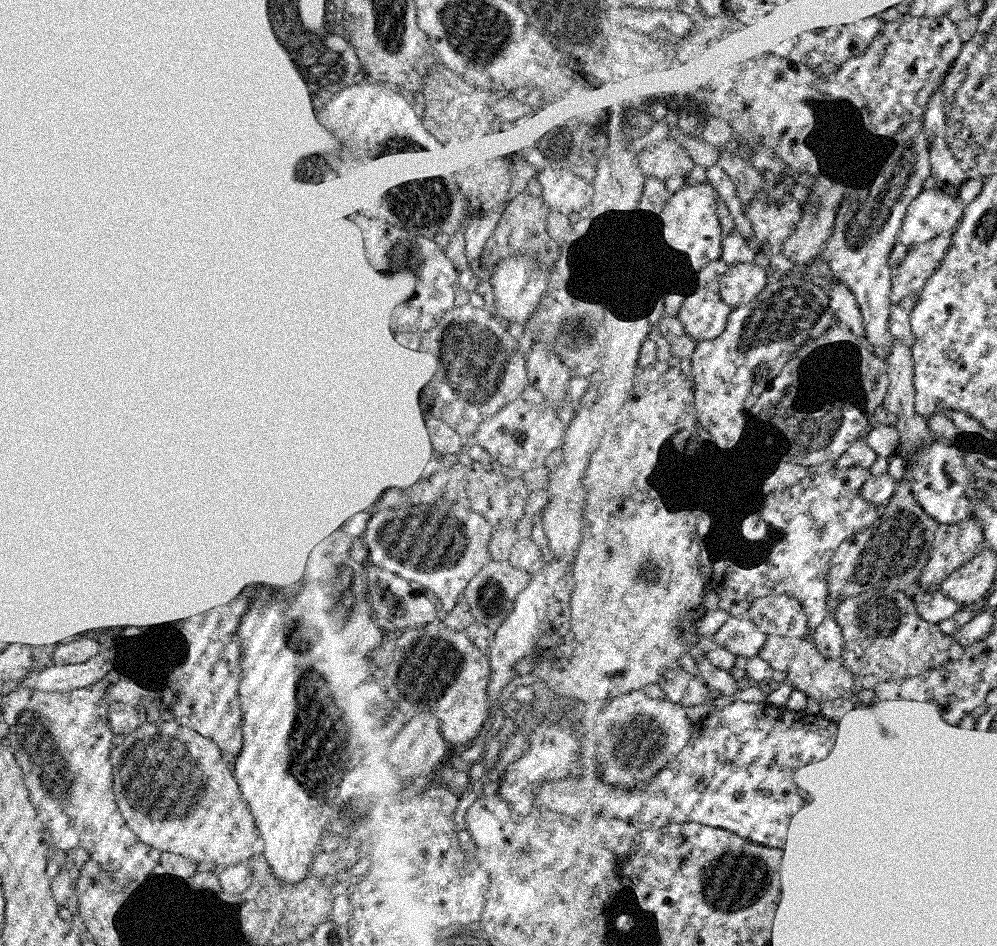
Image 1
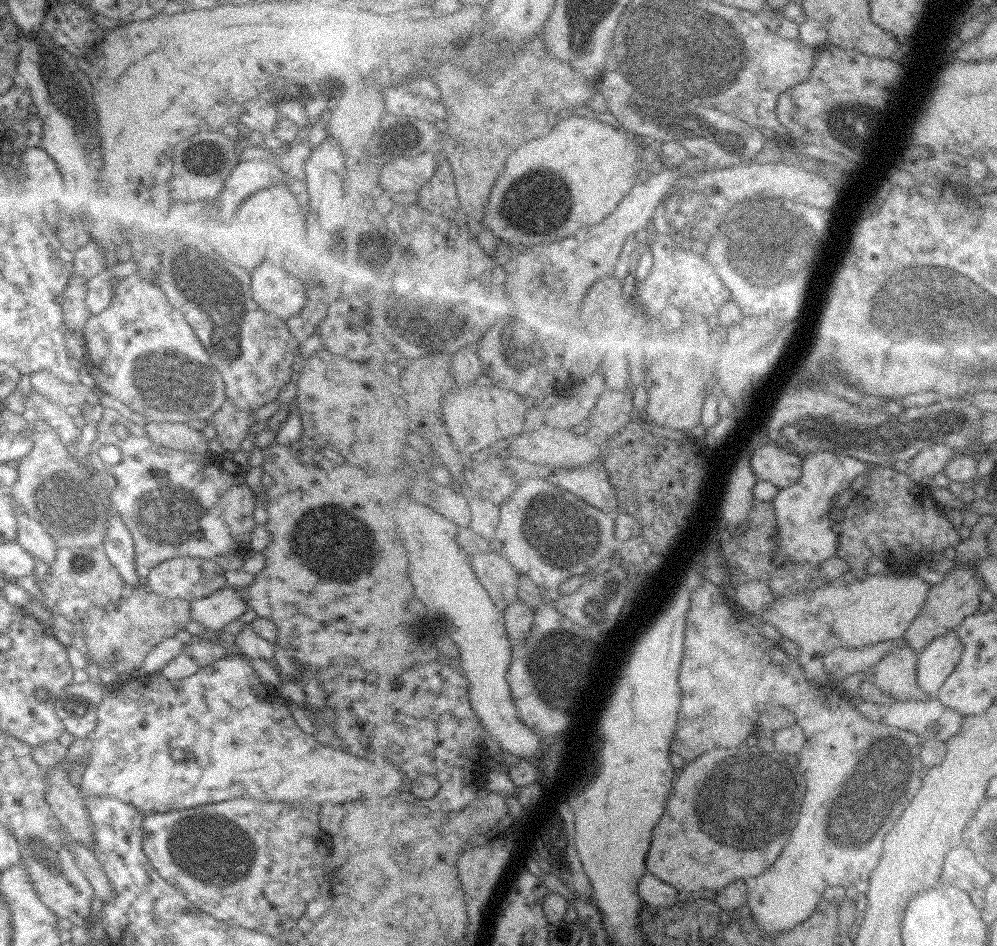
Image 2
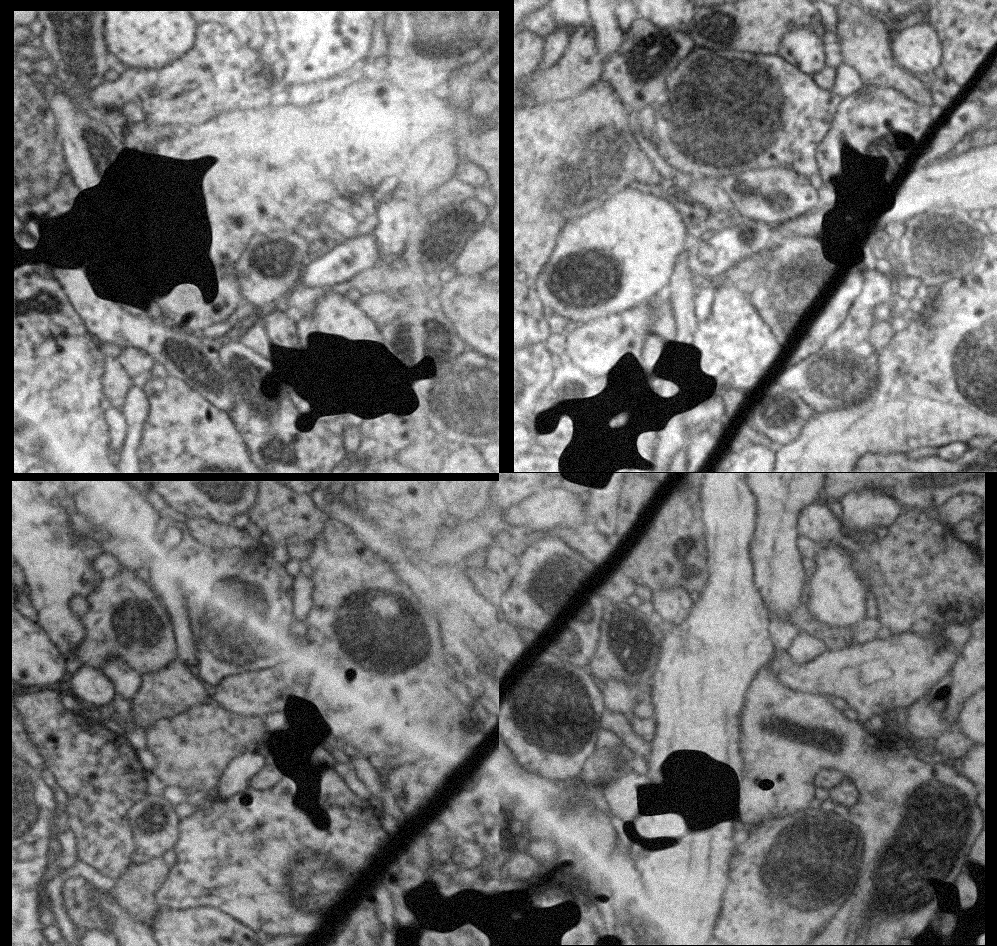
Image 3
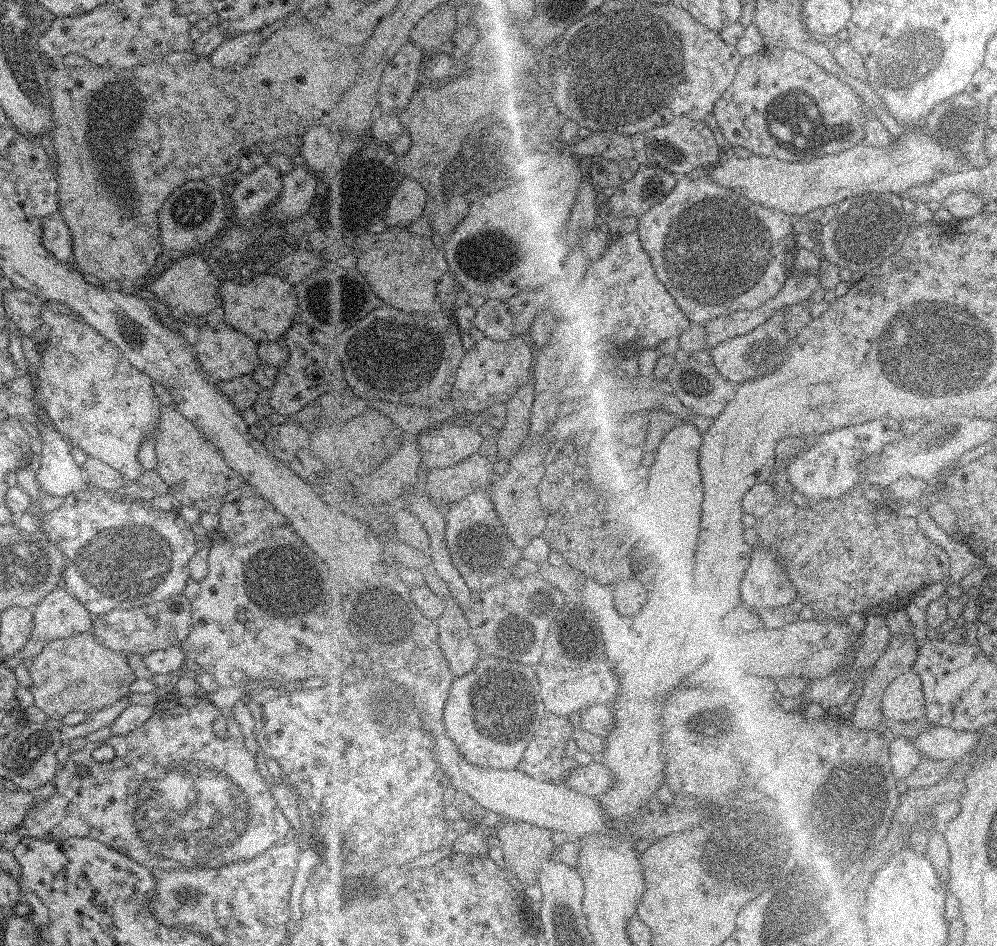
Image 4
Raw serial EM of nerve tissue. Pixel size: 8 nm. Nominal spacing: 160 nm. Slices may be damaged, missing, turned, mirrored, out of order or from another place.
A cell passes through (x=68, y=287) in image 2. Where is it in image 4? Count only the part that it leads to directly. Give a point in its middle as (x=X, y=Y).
(x=23, y=309)

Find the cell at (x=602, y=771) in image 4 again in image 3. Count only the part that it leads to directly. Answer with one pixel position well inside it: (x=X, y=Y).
(x=627, y=797)

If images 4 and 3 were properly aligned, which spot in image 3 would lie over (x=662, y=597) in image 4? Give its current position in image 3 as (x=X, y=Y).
(x=704, y=600)

